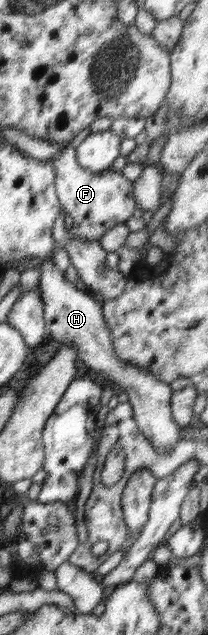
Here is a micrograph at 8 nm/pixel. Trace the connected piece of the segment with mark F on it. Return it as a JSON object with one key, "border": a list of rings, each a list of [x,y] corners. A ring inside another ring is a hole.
{"border":[[[90,128],[81,131],[71,142],[63,147],[52,162],[55,170],[55,189],[61,208],[66,216],[72,218],[72,228],[66,233],[66,239],[83,238],[83,240],[98,240],[114,226],[125,224],[136,207],[133,198],[133,185],[124,178],[122,172],[102,171],[92,172],[82,168],[77,163],[75,150],[89,136]]]}

